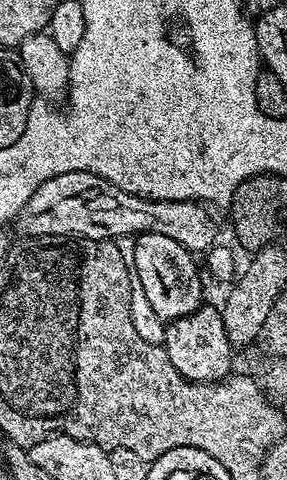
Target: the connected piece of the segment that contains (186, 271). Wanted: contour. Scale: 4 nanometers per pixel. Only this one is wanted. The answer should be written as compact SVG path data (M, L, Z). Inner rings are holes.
M139 233L133 238L132 245L132 273L140 279L145 298L161 321L169 323L202 308L202 277L194 262L197 260L184 247L180 247L176 239L168 239L168 235Z

